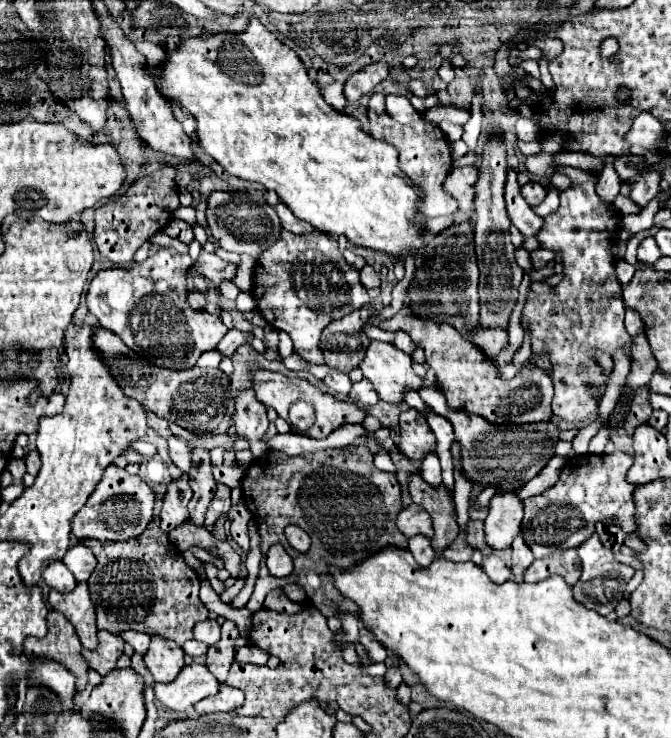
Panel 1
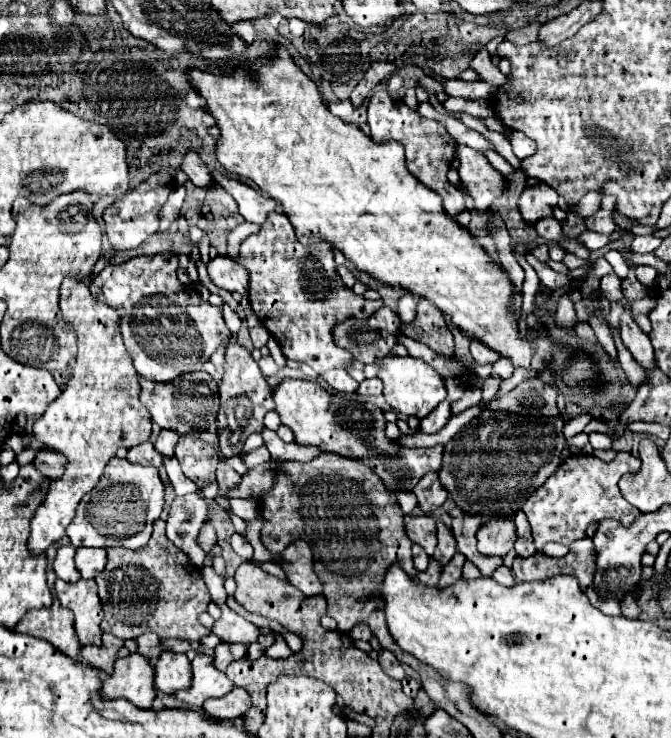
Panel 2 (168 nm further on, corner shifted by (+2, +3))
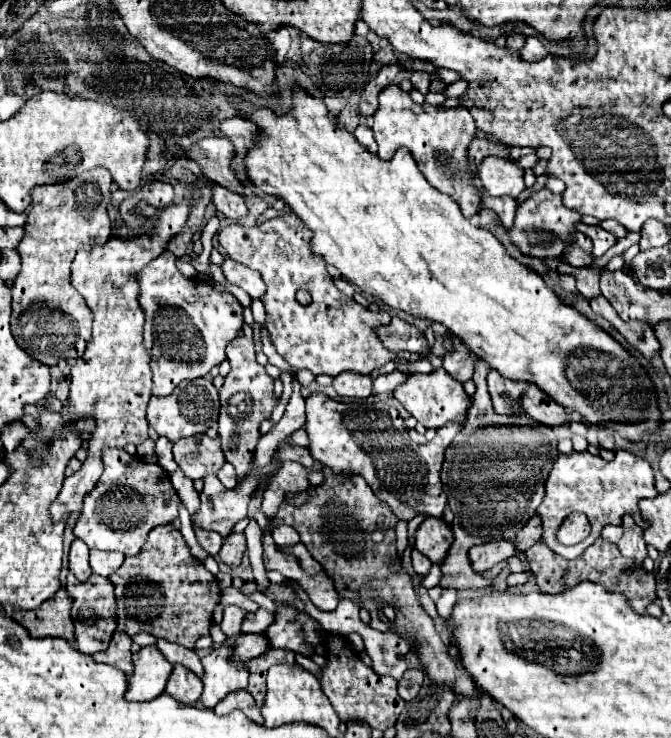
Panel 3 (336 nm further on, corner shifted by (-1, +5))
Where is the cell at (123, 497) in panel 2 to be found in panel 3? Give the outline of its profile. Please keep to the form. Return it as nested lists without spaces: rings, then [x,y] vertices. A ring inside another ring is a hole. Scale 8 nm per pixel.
[[[103,449],[105,471],[95,489],[85,497],[81,515],[75,523],[75,537],[89,549],[121,551],[137,555],[153,527],[173,523],[179,517],[179,495],[171,487],[169,475],[157,463],[145,463],[125,449]]]

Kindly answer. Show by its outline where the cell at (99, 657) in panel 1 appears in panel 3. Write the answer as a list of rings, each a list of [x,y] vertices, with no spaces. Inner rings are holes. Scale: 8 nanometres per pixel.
[[[115,633],[111,639],[111,645],[107,651],[95,653],[93,659],[97,663],[109,663],[121,671],[125,671],[127,675],[133,673],[133,661],[131,661],[131,637],[125,633]]]

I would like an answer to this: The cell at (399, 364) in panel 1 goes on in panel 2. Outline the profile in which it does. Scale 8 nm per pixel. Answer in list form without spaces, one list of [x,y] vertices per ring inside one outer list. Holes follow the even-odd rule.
[[[390,353],[384,355],[382,359],[376,359],[376,365],[378,365],[378,377],[384,383],[384,397],[390,401],[390,407],[394,407],[404,417],[418,415],[422,419],[446,397],[446,387],[442,377],[422,359],[410,355],[400,357]]]

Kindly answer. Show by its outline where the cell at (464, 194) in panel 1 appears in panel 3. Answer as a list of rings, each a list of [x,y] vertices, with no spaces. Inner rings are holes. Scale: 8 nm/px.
[[[487,157],[479,165],[477,179],[485,187],[485,191],[493,197],[499,197],[499,195],[517,197],[525,189],[523,175],[525,175],[523,167],[519,167],[513,159]]]

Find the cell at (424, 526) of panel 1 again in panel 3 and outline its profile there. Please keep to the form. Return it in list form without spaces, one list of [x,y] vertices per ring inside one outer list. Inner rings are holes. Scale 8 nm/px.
[[[429,517],[417,529],[415,549],[427,555],[433,563],[443,563],[451,543],[453,543],[453,533],[443,519]]]

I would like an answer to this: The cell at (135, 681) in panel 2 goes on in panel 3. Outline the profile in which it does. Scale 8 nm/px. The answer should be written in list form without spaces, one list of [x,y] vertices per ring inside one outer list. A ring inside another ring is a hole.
[[[155,645],[141,647],[133,655],[135,671],[129,675],[129,689],[127,699],[129,701],[151,701],[159,697],[165,691],[167,679],[173,671],[173,665],[165,661],[165,655]]]

